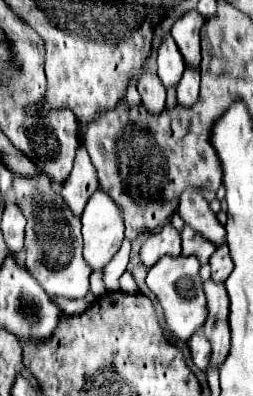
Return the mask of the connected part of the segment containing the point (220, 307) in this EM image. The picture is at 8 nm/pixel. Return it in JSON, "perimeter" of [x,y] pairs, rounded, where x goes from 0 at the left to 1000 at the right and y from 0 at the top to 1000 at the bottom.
{"perimeter":[[[810,710],[810,745],[818,745],[818,811],[802,821],[810,851],[826,856],[842,891],[834,917],[842,927],[874,927],[874,917],[905,896],[913,876],[913,831],[905,831],[905,750],[881,715]]]}

